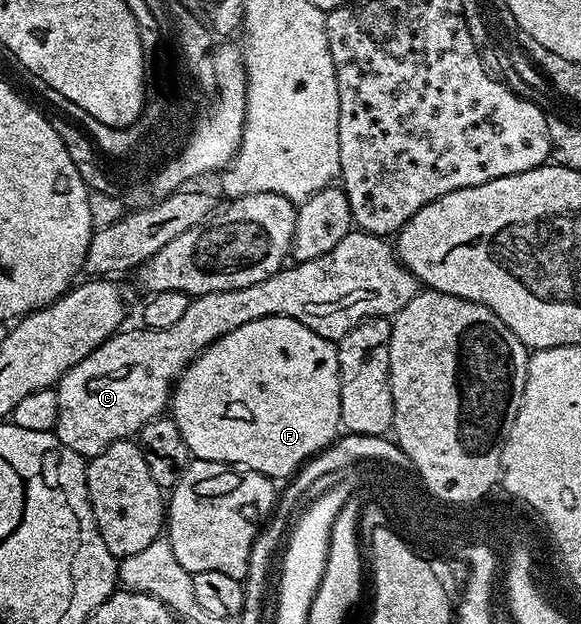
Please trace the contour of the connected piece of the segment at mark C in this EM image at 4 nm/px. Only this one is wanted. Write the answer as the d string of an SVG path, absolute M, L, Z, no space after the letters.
M353 228L325 255L286 265L267 280L259 280L259 284L196 295L187 312L183 312L182 318L171 324L171 328L125 328L112 334L57 383L57 438L67 444L71 452L79 452L88 460L112 442L140 435L152 418L162 417L171 399L163 398L165 406L151 410L157 392L153 390L155 382L147 380L153 376L149 374L149 360L161 360L161 344L173 344L173 330L177 330L177 336L181 330L217 330L219 336L213 336L213 341L207 338L209 346L227 332L251 324L251 320L283 316L299 320L319 336L339 340L364 318L397 314L418 294L419 283L417 277L401 265L396 249L385 242L388 241L380 234L366 234L364 230Z

